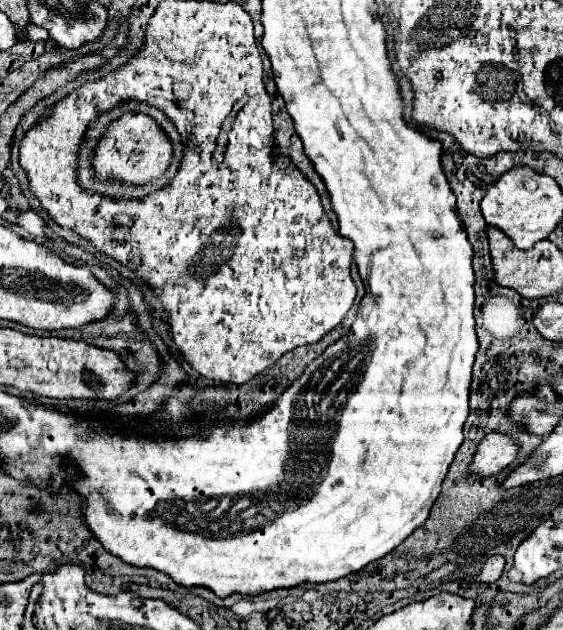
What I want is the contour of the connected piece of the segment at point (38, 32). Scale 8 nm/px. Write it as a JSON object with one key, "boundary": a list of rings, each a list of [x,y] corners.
{"boundary":[[[27,25],[27,39],[33,39],[33,41],[51,41],[53,49],[59,49],[59,45],[47,35],[47,31],[37,27],[37,25]]]}

